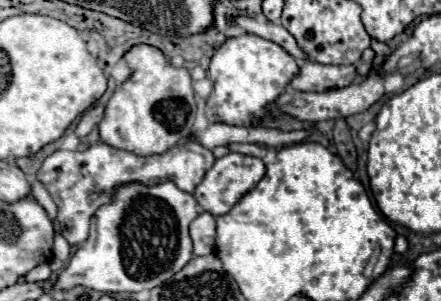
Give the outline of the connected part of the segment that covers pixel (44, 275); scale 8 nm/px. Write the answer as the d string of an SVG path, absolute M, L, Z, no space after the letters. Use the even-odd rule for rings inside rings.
M40 263L40 265L36 265L32 271L28 271L28 275L26 275L26 281L48 281L50 279L50 267L48 267L48 263Z

